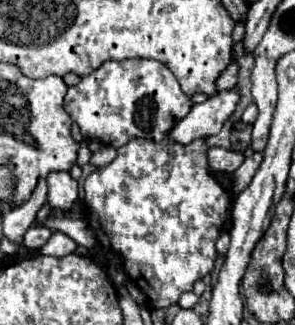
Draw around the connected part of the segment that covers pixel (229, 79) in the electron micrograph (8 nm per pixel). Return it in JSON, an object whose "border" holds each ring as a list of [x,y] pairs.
{"border":[[[234,55],[232,63],[230,63],[230,65],[226,67],[226,71],[218,77],[218,81],[216,81],[216,89],[218,89],[218,91],[232,89],[232,87],[238,83],[238,71],[240,71],[240,67],[238,67],[238,57]]]}

